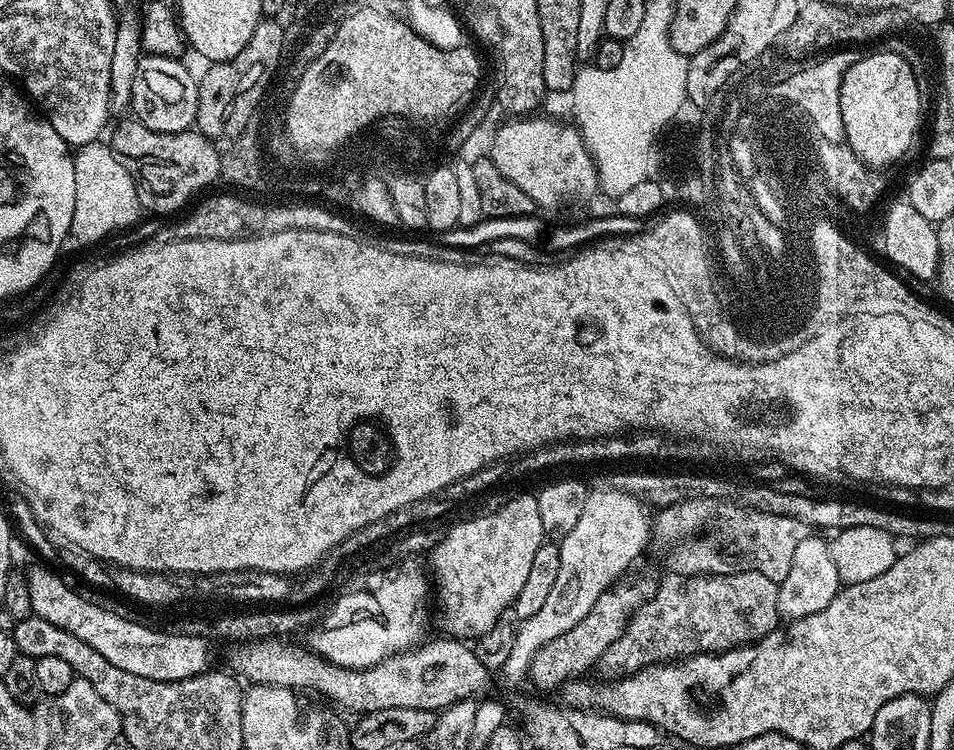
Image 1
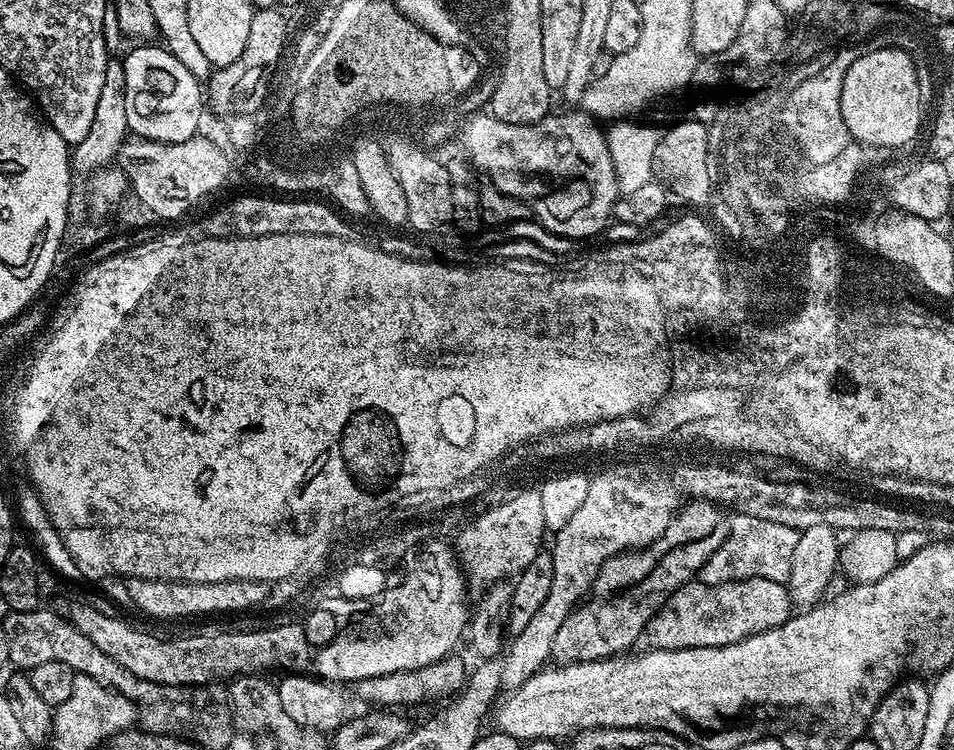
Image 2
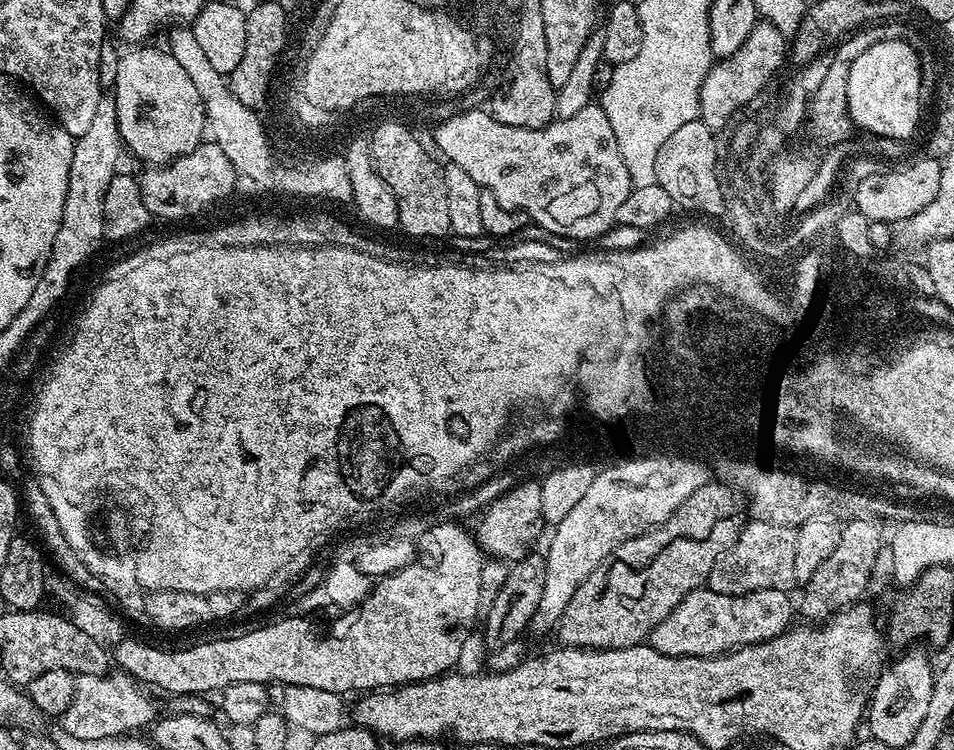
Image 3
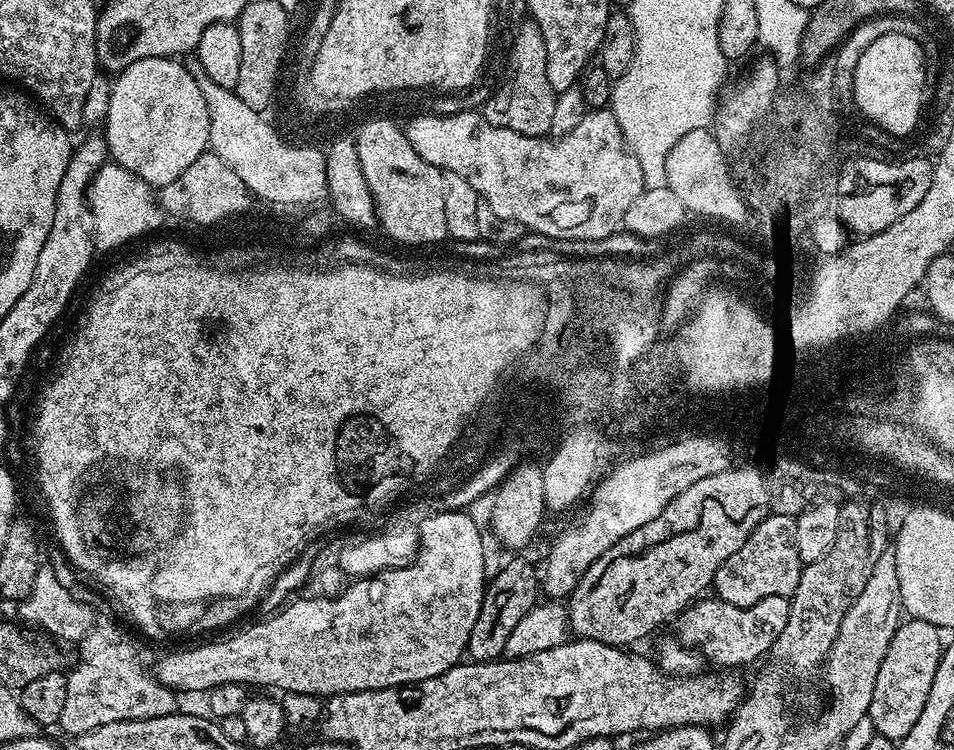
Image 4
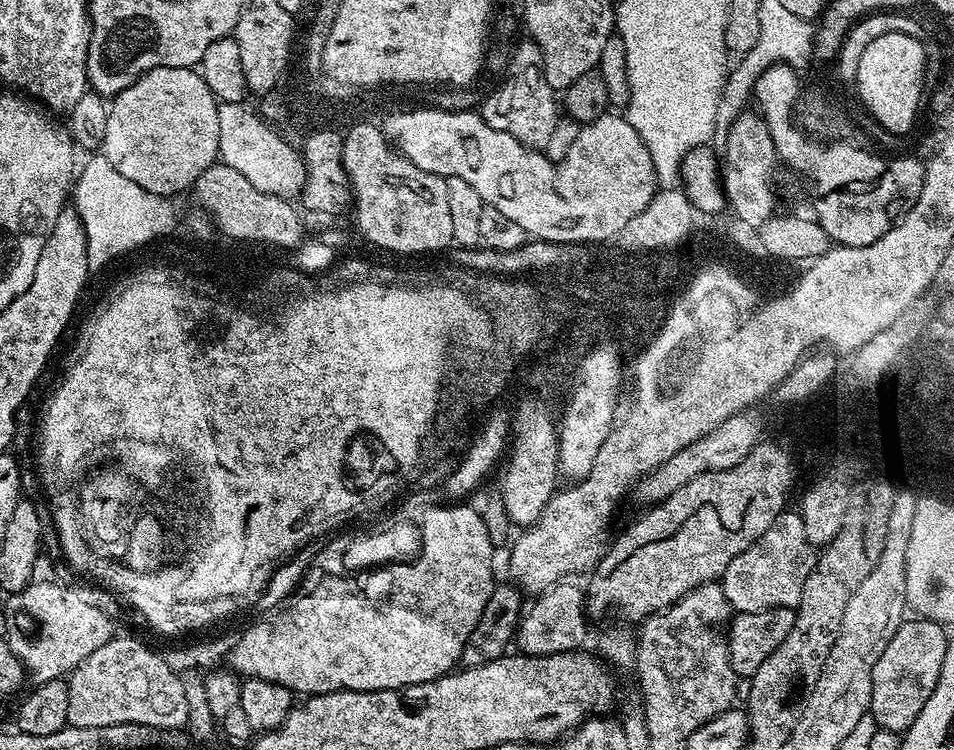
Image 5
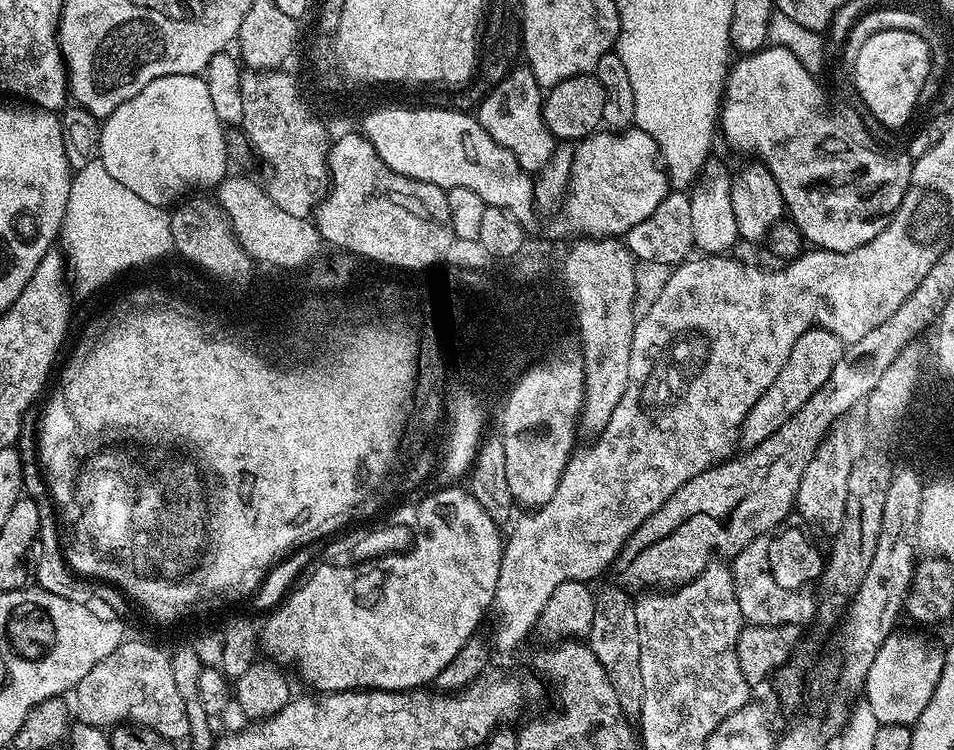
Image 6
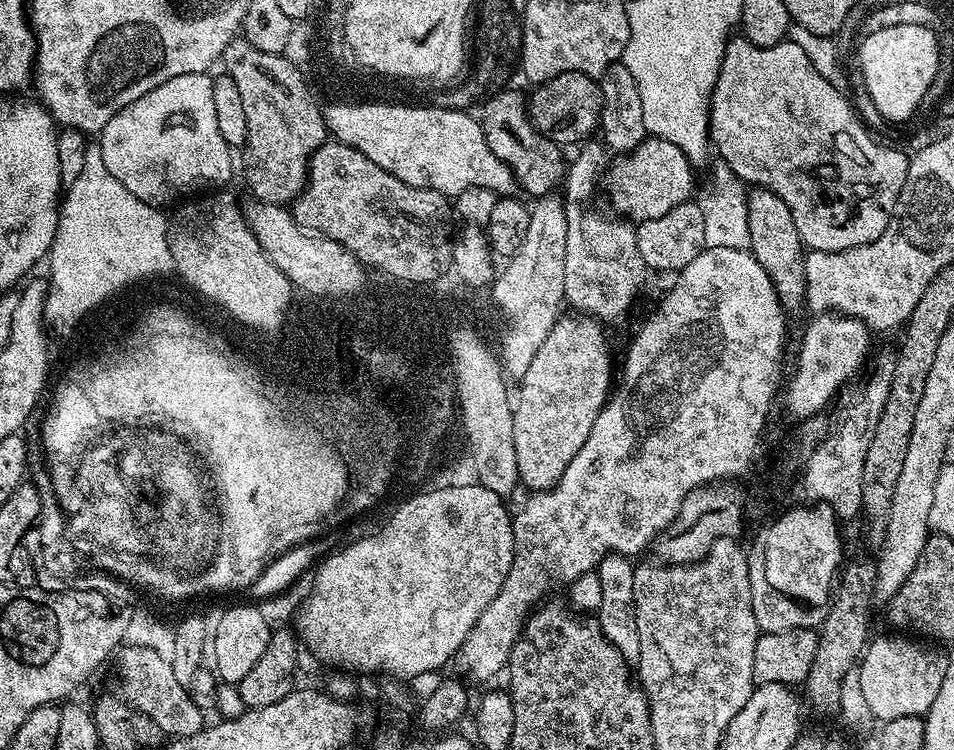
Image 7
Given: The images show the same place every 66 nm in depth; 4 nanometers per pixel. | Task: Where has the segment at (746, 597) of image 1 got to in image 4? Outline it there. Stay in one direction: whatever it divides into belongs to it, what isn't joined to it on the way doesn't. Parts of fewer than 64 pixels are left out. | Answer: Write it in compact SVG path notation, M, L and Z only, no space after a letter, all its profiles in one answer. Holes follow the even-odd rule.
M786 596L762 598L754 606L734 606L719 598L701 598L688 605L675 621L675 639L685 648L699 650L716 663L736 668L739 664L752 664L756 659L767 657L778 634L786 630L790 618L790 600Z

